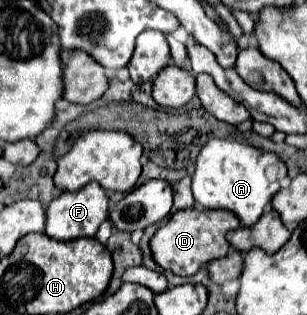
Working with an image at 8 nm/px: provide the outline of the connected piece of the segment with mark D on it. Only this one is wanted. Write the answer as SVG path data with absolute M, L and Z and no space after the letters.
M186 208L172 214L172 218L158 228L158 232L150 240L150 248L154 254L154 260L174 274L180 276L194 276L206 262L222 258L228 254L230 244L226 240L228 230L236 230L240 222L232 212L224 210L206 210L206 208Z

